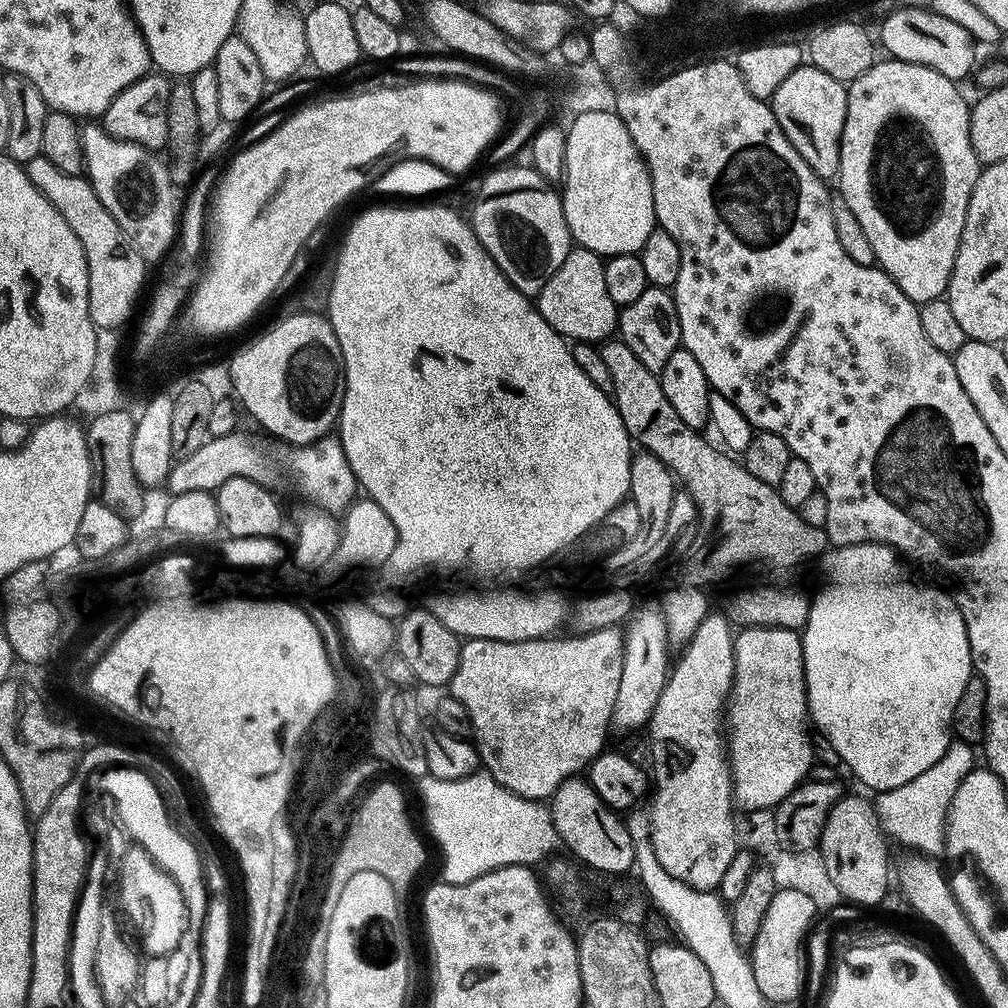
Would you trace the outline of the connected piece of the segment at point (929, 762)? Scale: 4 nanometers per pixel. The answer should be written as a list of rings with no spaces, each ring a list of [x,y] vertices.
[[[860,544],[857,548],[847,549],[843,553],[844,556],[836,564],[836,569],[832,572],[832,577],[828,580],[828,585],[824,589],[815,593],[812,609],[808,615],[808,621],[804,624],[802,629],[802,639],[804,642],[804,685],[808,691],[808,710],[810,713],[810,720],[813,725],[816,724],[820,727],[819,731],[823,735],[830,738],[830,742],[834,742],[834,750],[838,750],[841,761],[865,784],[868,788],[873,788],[873,793],[879,794],[886,790],[894,790],[898,786],[906,786],[906,782],[910,782],[910,778],[918,778],[918,774],[922,774],[922,770],[930,770],[930,766],[934,766],[934,762],[938,762],[938,758],[942,758],[942,754],[946,754],[948,745],[952,743],[954,739],[954,721],[956,719],[956,711],[960,709],[960,703],[962,702],[962,694],[966,690],[966,682],[974,674],[972,667],[972,655],[970,654],[970,642],[966,638],[966,626],[962,622],[962,614],[958,610],[955,600],[947,591],[944,592],[940,588],[931,588],[928,584],[919,584],[916,580],[911,580],[908,577],[906,569],[900,565],[901,557],[898,555],[895,548],[887,548],[884,544]]]

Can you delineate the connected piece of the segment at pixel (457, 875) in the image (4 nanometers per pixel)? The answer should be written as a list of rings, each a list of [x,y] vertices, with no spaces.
[[[473,774],[461,780],[442,781],[427,775],[419,781],[418,786],[424,812],[428,815],[428,828],[436,835],[436,840],[444,851],[442,880],[445,884],[465,884],[490,870],[498,870],[511,864],[532,866],[535,865],[535,860],[543,861],[552,847],[557,847],[558,837],[552,821],[551,807],[547,803],[527,800],[506,790],[493,776]]]

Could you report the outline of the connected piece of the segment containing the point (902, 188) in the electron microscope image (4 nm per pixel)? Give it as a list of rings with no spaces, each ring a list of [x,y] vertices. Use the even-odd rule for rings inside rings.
[[[884,58],[873,63],[866,74],[862,74],[857,80],[851,81],[847,85],[848,105],[846,106],[846,122],[842,130],[842,142],[840,143],[840,170],[838,181],[840,180],[839,195],[854,210],[854,218],[858,218],[858,223],[862,226],[862,231],[866,238],[870,238],[870,246],[874,246],[876,264],[883,268],[884,272],[896,283],[910,298],[921,306],[931,300],[941,298],[948,291],[950,274],[954,270],[954,258],[958,254],[958,242],[962,238],[962,226],[966,226],[966,210],[970,206],[970,194],[976,185],[976,179],[980,177],[982,165],[974,152],[970,138],[969,101],[964,101],[964,96],[959,92],[957,81],[946,78],[938,74],[938,70],[930,70],[921,64],[911,64],[901,60]]]

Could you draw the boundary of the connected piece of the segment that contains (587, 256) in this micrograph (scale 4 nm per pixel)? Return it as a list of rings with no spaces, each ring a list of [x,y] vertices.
[[[574,246],[566,254],[566,262],[550,274],[546,286],[534,300],[537,310],[558,335],[572,342],[599,345],[618,328],[618,305],[606,290],[604,260],[588,248]]]

